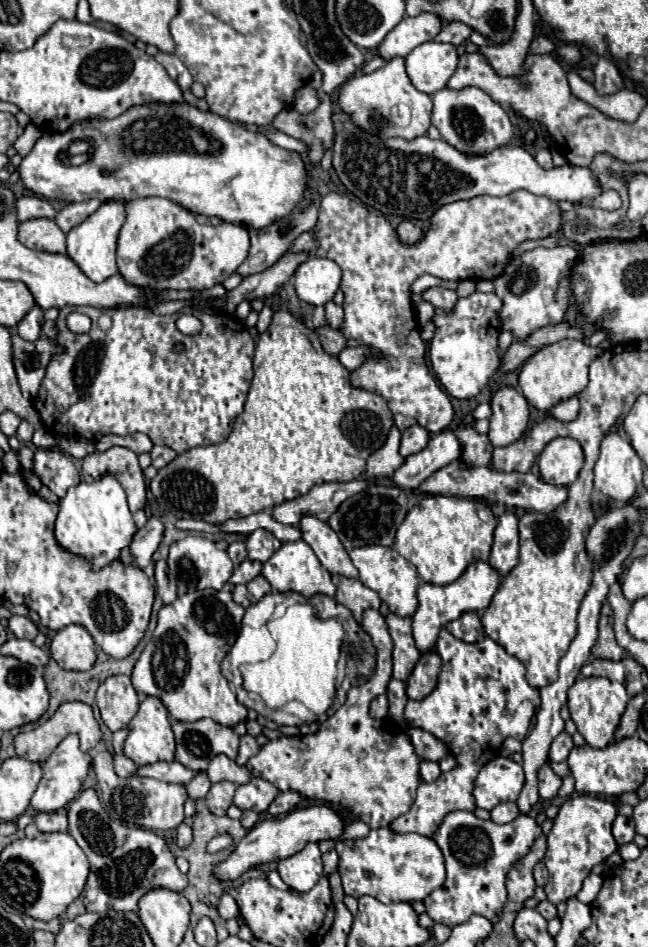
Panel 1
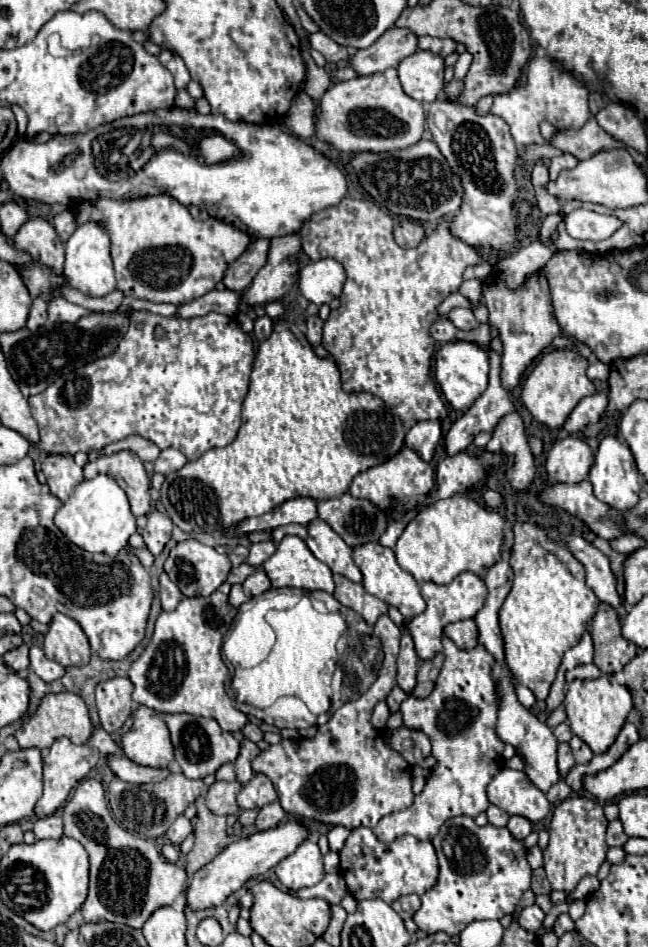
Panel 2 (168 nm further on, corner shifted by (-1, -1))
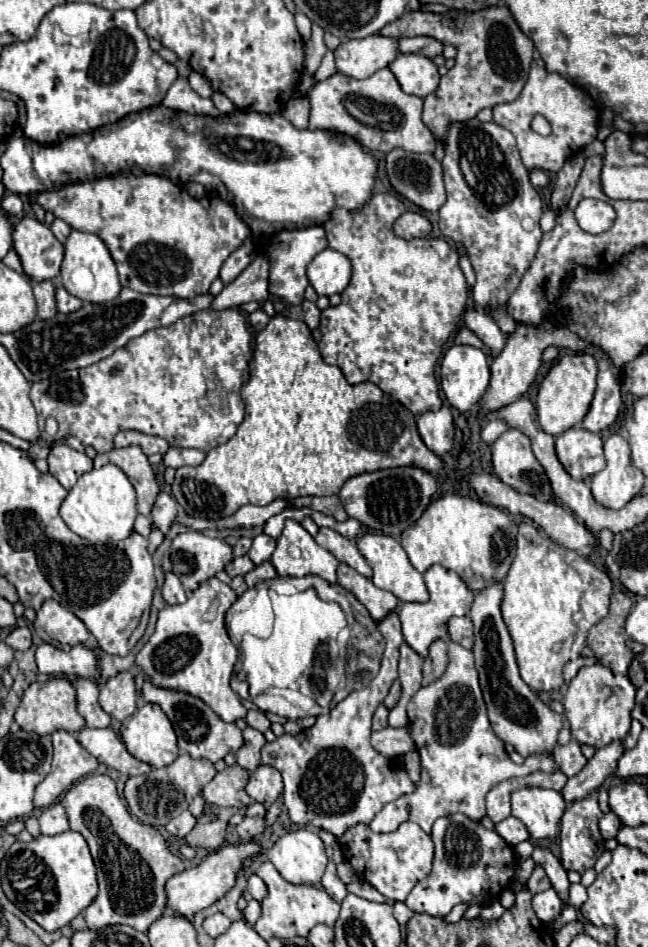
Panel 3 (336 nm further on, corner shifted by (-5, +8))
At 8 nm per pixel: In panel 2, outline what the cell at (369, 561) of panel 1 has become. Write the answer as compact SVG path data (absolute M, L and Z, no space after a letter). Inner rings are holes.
M363 544L359 548L353 548L353 560L363 574L363 588L369 594L373 594L373 596L381 598L383 602L395 606L409 620L425 610L425 600L421 598L417 580L397 564L395 552L391 548L381 546L381 544Z

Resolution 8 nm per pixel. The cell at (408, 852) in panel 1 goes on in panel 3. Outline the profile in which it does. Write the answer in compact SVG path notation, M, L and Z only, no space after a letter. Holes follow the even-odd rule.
M405 821L405 825L399 825L399 829L393 833L373 833L369 825L359 823L351 827L339 839L339 843L355 873L391 901L405 901L415 883L423 881L431 871L433 841L419 825L413 825L413 821Z

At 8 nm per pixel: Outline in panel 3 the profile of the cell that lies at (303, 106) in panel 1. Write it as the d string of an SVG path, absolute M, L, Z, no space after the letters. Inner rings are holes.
M291 97L285 103L283 115L297 127L297 129L307 129L309 121L309 101L307 97Z

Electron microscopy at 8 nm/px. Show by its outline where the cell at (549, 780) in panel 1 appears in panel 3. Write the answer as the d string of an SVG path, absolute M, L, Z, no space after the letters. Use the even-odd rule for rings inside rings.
M493 583L475 595L475 601L469 611L475 629L475 643L473 643L475 669L479 673L479 685L483 691L491 727L503 743L511 743L515 751L521 753L523 757L529 757L531 753L553 751L553 747L557 745L557 735L563 727L563 717L553 709L549 709L521 679L515 663L513 641L499 609L501 599L503 599L503 583Z

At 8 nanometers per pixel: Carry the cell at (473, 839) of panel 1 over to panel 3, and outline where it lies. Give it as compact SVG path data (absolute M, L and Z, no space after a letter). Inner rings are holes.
M455 813L435 821L431 839L435 845L433 869L429 877L415 885L405 899L405 905L411 911L441 917L457 903L485 905L485 901L493 901L501 895L501 891L509 889L517 863L513 861L511 847L495 831L487 831L481 823L471 821L467 815Z

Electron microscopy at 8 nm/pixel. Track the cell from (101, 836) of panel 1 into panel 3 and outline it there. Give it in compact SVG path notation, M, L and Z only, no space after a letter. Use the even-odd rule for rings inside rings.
M87 775L67 791L61 803L69 815L71 829L85 837L97 865L99 895L83 911L87 929L129 925L137 931L147 931L163 915L167 901L165 881L185 869L183 859L169 851L155 827L133 819L125 801L119 797L117 783L109 775Z

